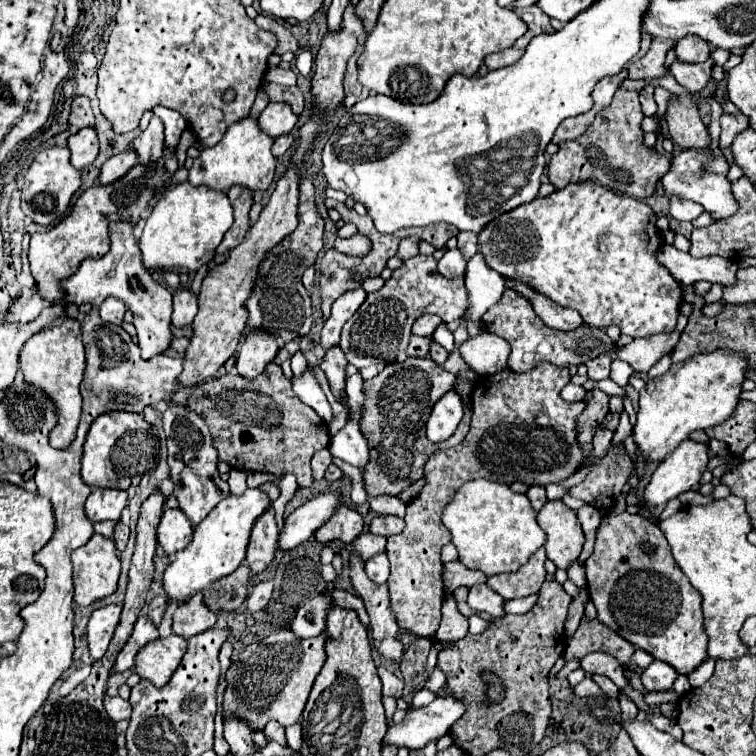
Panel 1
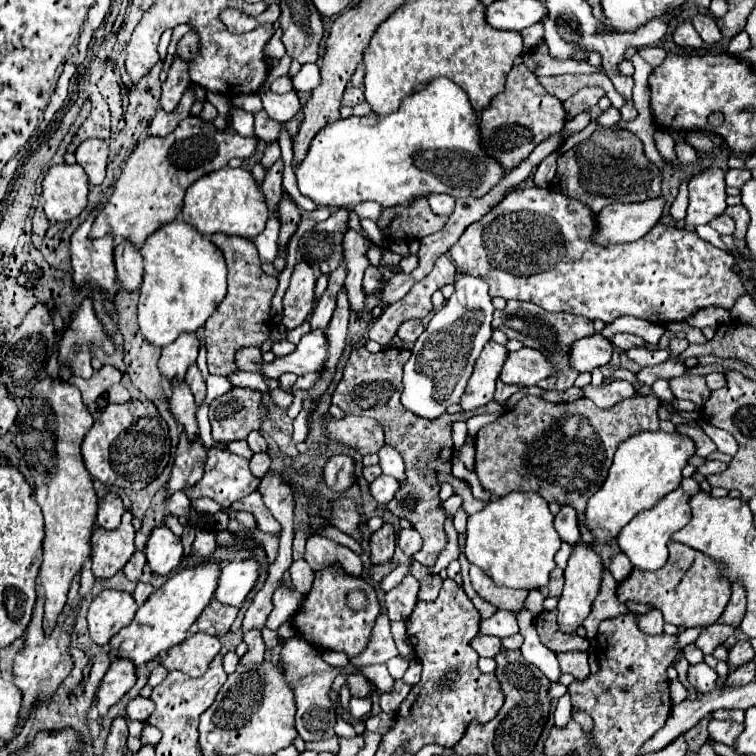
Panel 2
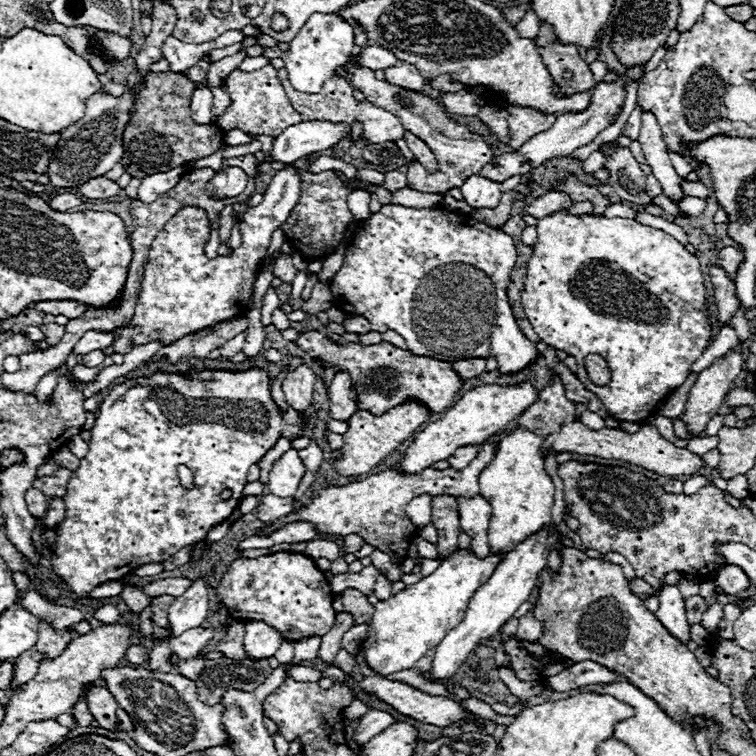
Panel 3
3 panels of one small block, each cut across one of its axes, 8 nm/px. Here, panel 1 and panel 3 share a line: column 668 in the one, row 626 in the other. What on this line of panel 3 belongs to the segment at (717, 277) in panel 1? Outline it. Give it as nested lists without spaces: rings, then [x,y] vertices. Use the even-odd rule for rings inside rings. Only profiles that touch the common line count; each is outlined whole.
[[[250,620],[246,622],[246,636],[244,636],[244,648],[250,656],[256,658],[268,658],[274,656],[274,652],[280,648],[284,642],[282,634],[268,626],[262,620]]]

